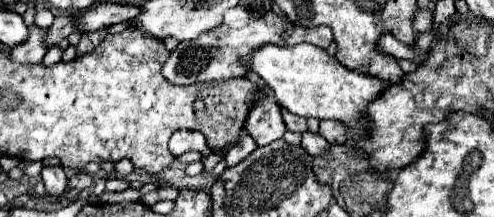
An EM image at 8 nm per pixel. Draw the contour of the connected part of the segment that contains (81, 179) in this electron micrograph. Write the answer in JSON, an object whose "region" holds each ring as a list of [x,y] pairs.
{"region":[[[78,172],[78,174],[68,178],[68,188],[84,190],[84,188],[90,188],[90,184],[92,184],[92,176],[86,174],[86,172]]]}

